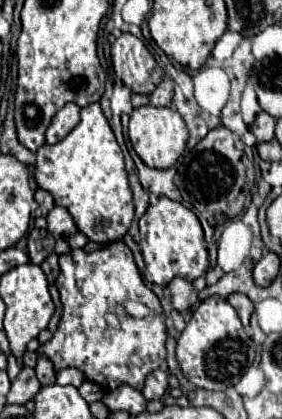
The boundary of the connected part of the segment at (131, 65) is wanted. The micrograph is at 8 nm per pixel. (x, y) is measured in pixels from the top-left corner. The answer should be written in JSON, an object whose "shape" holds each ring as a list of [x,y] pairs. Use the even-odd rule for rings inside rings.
{"shape":[[[123,33],[111,47],[111,61],[117,77],[133,91],[151,95],[163,79],[163,69],[147,51],[141,39]]]}

